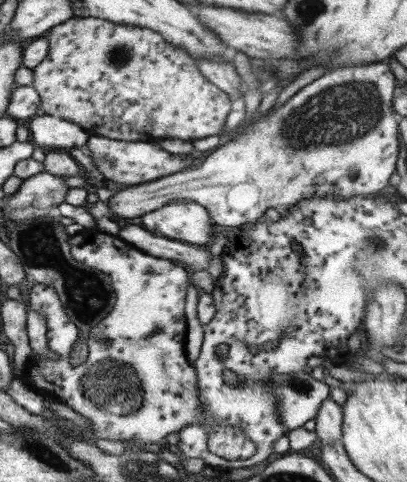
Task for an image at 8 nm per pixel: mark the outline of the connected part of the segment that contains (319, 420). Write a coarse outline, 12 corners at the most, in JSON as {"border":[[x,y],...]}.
{"border":[[322,401],[315,433],[322,444],[341,447],[342,407]]}

